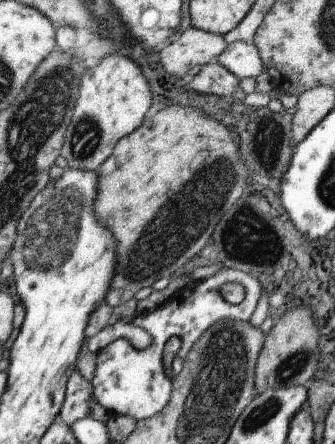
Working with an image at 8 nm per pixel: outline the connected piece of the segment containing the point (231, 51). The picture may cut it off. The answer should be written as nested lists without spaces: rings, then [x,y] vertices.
[[[241,41],[227,44],[217,56],[217,63],[237,79],[256,77],[264,71],[255,46]]]

